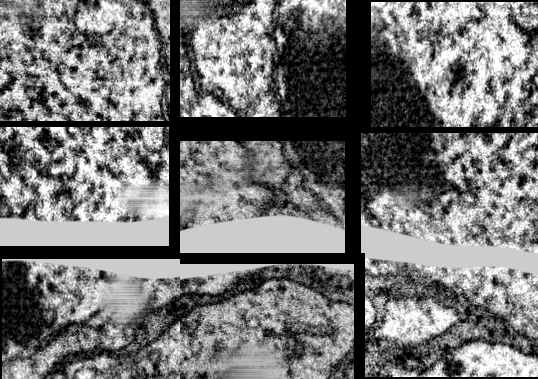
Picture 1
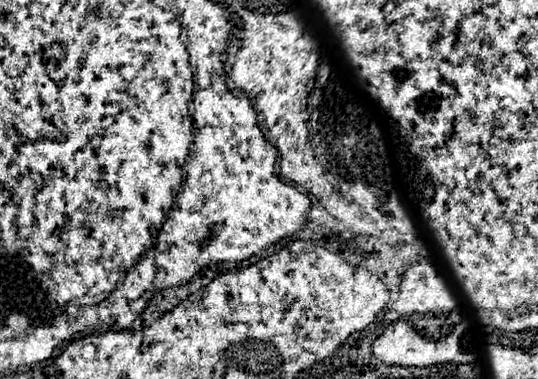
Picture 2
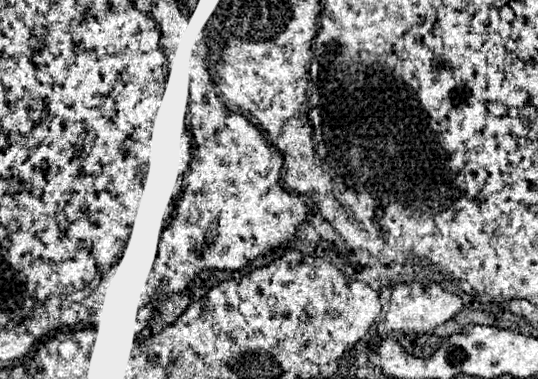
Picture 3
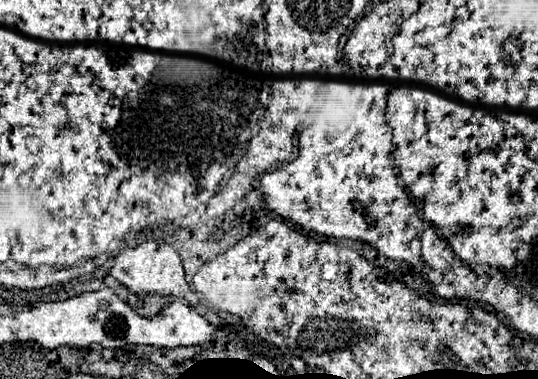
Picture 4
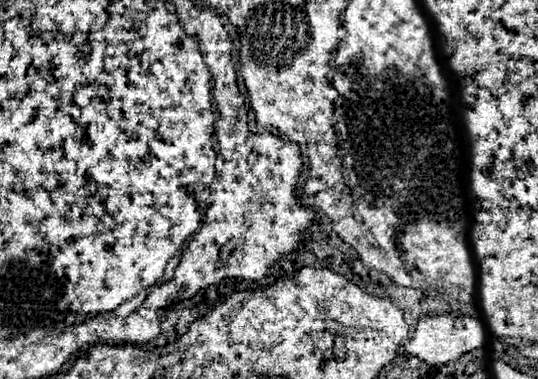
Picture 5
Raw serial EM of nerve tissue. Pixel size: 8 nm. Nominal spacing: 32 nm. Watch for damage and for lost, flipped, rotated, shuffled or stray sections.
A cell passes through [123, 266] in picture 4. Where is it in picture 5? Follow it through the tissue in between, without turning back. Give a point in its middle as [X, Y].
[441, 339]

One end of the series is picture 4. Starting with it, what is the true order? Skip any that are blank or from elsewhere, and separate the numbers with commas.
4, 2, 3, 1, 5

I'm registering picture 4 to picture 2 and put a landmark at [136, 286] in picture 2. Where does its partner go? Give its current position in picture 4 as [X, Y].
[437, 256]

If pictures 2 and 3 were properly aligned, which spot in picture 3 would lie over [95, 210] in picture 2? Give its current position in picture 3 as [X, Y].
[72, 211]

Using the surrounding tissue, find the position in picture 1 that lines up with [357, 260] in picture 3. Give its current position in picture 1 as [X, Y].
[338, 284]

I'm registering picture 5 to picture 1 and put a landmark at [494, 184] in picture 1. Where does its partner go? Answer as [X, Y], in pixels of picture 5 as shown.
[501, 219]

